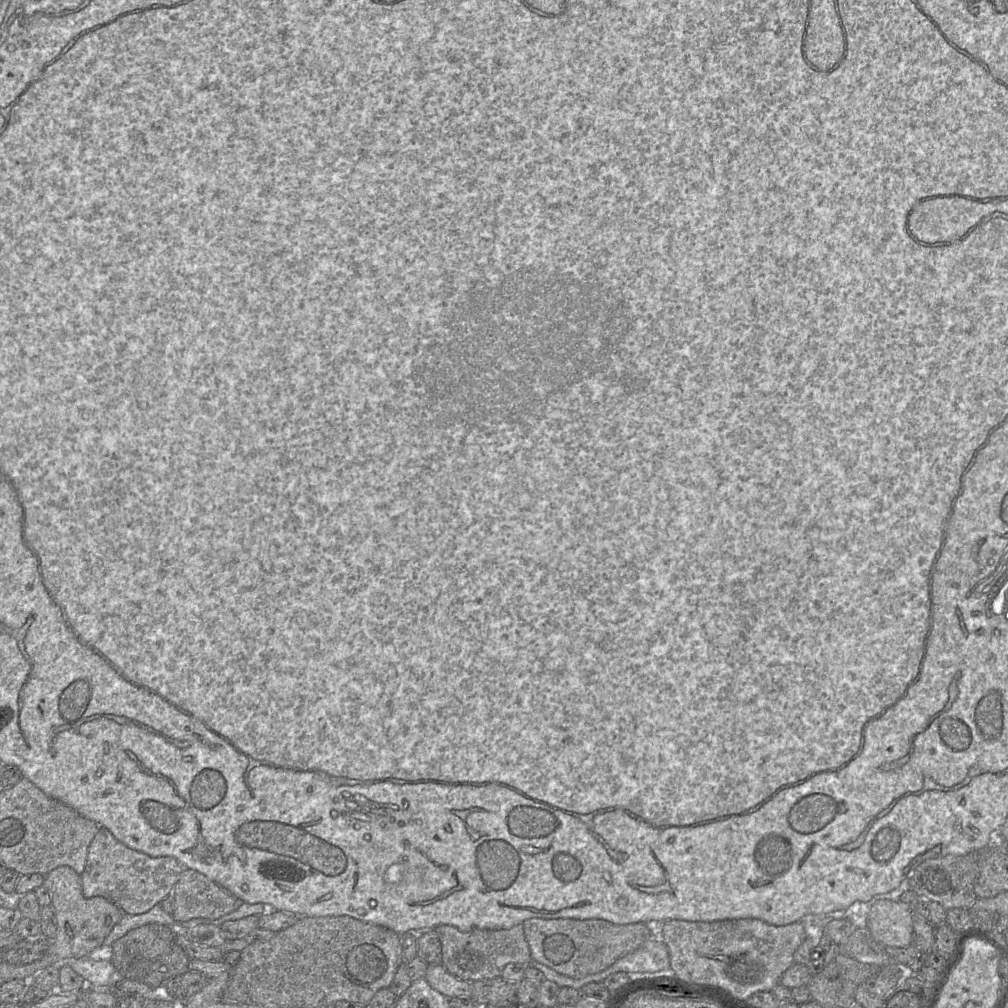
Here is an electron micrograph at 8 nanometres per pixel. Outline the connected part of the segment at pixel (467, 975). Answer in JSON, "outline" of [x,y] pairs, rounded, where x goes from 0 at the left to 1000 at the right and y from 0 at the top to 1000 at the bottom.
{"outline":[[[518,917],[505,922],[457,925],[447,918],[437,918],[431,922],[438,936],[438,958],[453,971],[470,974],[497,969],[504,955],[525,957],[527,946]]]}

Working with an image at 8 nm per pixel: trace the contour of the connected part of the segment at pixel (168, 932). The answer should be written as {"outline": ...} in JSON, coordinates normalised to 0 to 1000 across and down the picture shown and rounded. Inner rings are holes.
{"outline":[[[148,916],[131,922],[110,938],[110,954],[121,970],[158,979],[170,970],[188,963],[188,950],[175,935],[175,920]]]}

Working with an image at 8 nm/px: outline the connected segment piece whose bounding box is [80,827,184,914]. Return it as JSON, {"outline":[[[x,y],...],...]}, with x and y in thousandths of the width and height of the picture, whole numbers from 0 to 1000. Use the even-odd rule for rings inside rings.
{"outline":[[[99,820],[92,831],[80,869],[83,890],[102,890],[125,907],[141,907],[169,889],[183,860],[172,850],[149,850],[132,843]]]}

